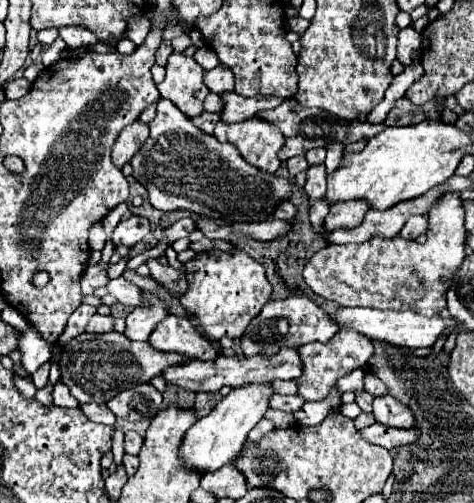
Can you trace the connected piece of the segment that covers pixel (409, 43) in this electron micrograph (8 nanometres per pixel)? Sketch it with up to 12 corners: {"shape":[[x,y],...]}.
{"shape":[[407,26],[399,32],[397,58],[411,64],[411,52],[421,46],[421,34]]}

